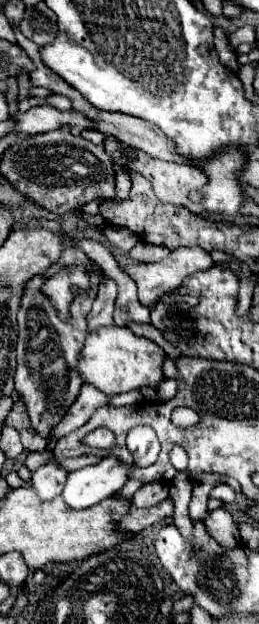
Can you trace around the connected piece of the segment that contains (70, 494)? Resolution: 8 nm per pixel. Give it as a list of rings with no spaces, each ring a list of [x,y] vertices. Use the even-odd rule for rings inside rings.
[[[104,456],[98,464],[68,474],[62,498],[70,508],[90,508],[114,496],[128,480],[128,466],[116,456]]]

